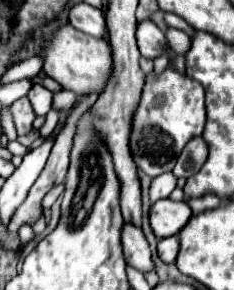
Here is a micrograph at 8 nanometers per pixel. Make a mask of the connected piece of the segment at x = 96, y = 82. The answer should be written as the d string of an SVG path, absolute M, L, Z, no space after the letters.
M71 25L55 29L37 55L43 59L43 73L55 79L63 89L75 91L77 95L101 93L101 89L105 87L105 77L109 77L109 65L111 65L109 43L97 37L89 37L87 33L81 33Z

